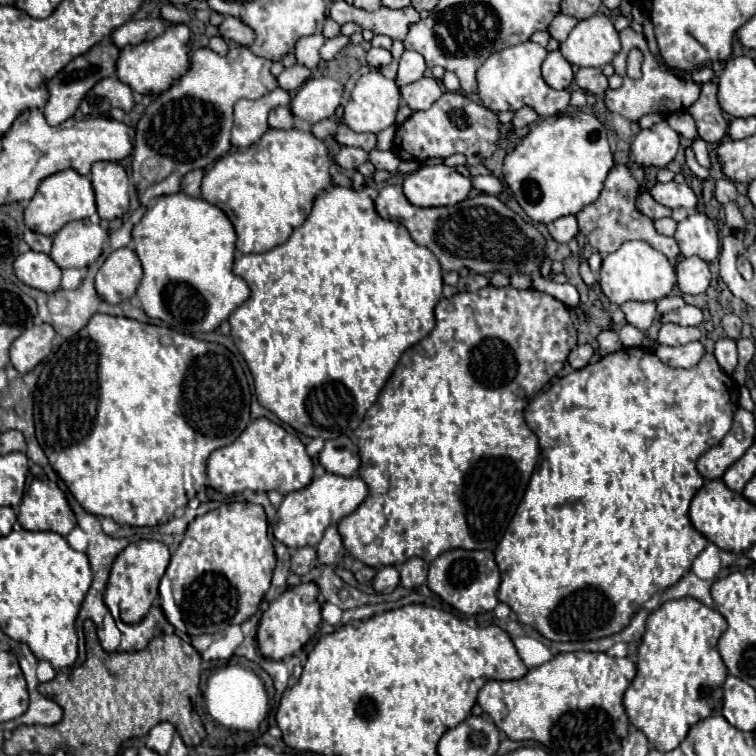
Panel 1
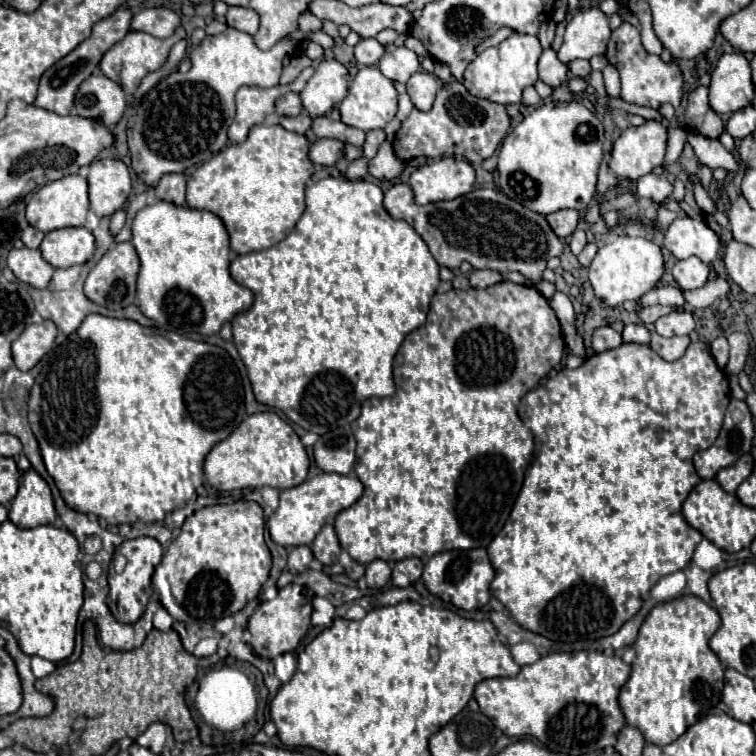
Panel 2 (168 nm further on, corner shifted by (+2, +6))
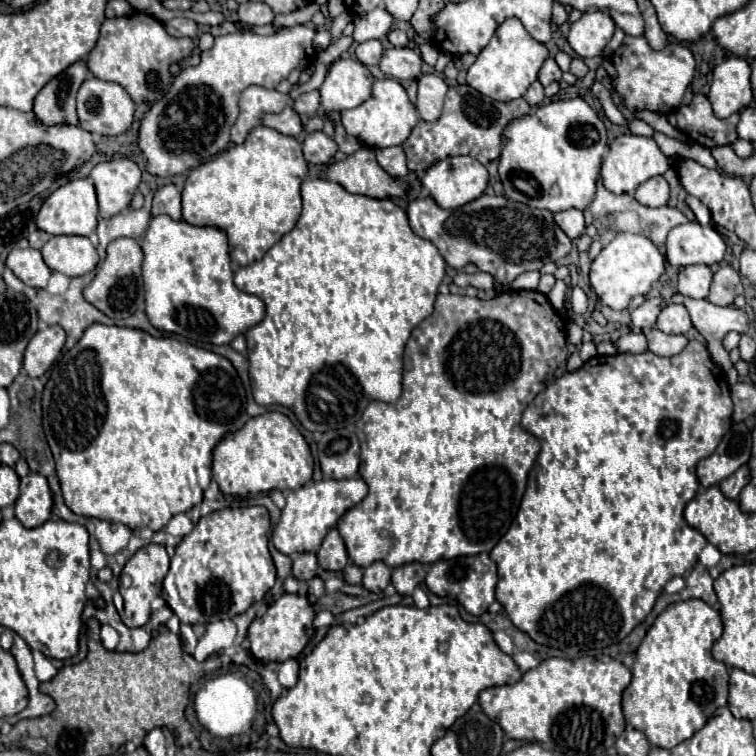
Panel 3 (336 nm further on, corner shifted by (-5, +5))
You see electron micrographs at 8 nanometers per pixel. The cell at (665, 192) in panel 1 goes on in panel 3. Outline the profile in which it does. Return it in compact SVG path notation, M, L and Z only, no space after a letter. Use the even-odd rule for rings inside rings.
M663 175L651 177L637 187L635 199L647 207L663 207L669 201L669 183Z

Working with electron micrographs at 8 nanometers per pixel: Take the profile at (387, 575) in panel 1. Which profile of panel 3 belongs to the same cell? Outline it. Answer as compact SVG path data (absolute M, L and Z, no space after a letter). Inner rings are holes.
M383 561L373 563L373 565L363 569L363 587L365 589L369 589L373 593L379 593L389 583L391 583L391 569Z

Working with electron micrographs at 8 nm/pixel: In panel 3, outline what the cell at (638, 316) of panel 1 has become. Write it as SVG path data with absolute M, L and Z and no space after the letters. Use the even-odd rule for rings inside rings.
M673 293L669 303L681 303L687 307L693 327L705 337L707 349L711 353L711 359L715 359L717 365L721 365L725 371L733 367L729 361L729 353L723 349L723 337L729 331L745 333L749 323L747 323L747 313L737 307L717 307L709 303L707 299L691 299L681 293Z

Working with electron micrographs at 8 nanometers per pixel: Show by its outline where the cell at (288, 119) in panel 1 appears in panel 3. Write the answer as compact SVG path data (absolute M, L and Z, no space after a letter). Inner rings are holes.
M309 91L309 93L303 93L299 95L295 101L293 101L293 109L297 115L305 115L305 117L313 117L317 115L319 111L319 93L317 91Z

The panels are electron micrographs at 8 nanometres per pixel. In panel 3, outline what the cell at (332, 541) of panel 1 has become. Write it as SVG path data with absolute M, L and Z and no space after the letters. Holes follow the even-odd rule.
M331 529L323 539L321 549L317 551L317 559L319 559L319 565L327 571L341 571L347 565L349 561L347 549L337 529Z

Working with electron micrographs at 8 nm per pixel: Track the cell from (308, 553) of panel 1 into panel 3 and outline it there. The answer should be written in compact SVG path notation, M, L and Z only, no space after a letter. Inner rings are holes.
M299 553L293 559L293 577L307 581L315 577L319 563L317 563L317 555L315 553Z

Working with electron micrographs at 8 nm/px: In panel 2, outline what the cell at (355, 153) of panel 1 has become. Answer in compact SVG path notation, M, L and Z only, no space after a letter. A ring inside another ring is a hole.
M322 138L310 144L310 150L308 150L308 158L314 164L322 164L322 166L334 166L334 162L342 156L344 156L344 144L334 138Z

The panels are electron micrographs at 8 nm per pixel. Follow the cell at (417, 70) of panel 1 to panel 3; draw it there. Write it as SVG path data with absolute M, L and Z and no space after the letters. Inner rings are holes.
M393 47L383 53L383 59L379 63L381 71L387 77L399 81L417 79L421 75L421 65L423 65L421 55L411 47Z

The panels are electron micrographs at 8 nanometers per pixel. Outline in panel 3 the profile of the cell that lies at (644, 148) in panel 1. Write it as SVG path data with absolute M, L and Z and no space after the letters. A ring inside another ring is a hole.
M621 135L611 143L609 149L611 151L607 153L607 157L603 159L603 165L601 165L601 177L603 177L605 187L613 193L635 193L635 189L643 181L647 181L649 177L655 177L655 175L663 175L669 169L669 161L653 137Z

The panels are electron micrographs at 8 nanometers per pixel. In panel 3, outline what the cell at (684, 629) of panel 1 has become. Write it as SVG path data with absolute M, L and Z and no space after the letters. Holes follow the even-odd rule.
M687 599L669 605L651 625L645 639L637 647L637 659L633 665L633 681L623 691L623 713L631 727L643 731L651 745L671 749L695 733L693 711L711 715L715 709L727 705L729 671L723 663L713 659L711 647L723 633L723 621L717 609L709 607L701 599Z

